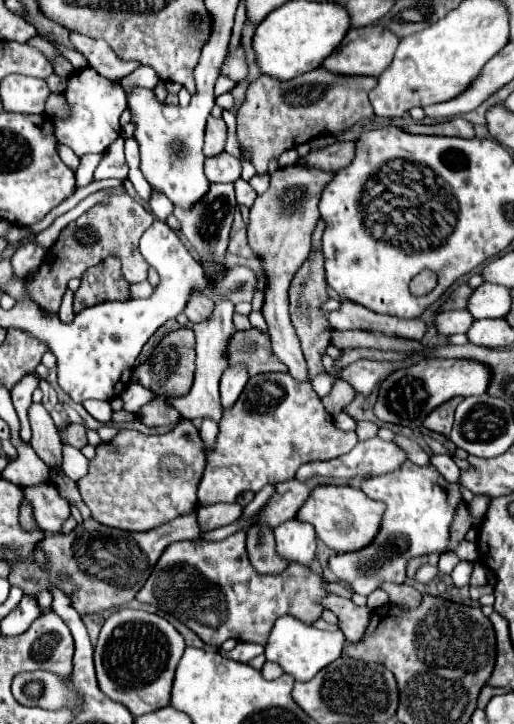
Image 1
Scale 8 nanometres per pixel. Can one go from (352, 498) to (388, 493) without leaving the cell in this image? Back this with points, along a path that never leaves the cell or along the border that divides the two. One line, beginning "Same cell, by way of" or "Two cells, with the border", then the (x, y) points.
Two cells, with the border (346, 553), (358, 551), (373, 541), (377, 536), (381, 519), (385, 512), (385, 504), (382, 501), (375, 501), (367, 497), (361, 488)

